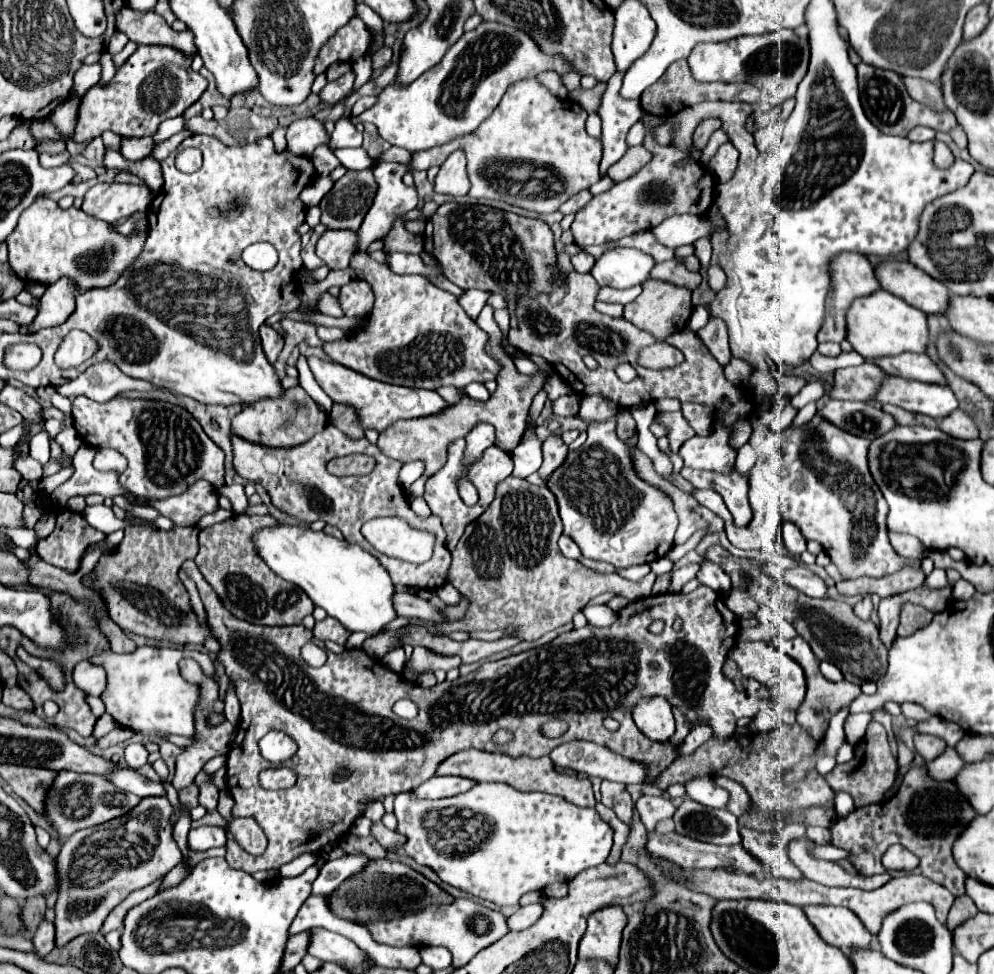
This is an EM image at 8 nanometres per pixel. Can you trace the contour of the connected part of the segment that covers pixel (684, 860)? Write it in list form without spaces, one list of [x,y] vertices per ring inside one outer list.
[[[669,832],[669,834],[651,834],[647,840],[647,850],[651,856],[663,858],[663,860],[671,860],[673,864],[681,866],[683,870],[697,870],[697,868],[727,868],[733,866],[743,874],[759,874],[763,872],[761,864],[741,846],[717,846],[717,844],[709,844],[709,842],[701,842],[689,836],[681,836],[677,832]]]

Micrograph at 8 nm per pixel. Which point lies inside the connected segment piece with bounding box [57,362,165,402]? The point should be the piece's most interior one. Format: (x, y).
(103, 381)

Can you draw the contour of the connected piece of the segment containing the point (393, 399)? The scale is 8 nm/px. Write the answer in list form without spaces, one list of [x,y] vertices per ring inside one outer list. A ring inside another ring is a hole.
[[[309,356],[307,362],[309,362],[309,368],[311,368],[317,384],[327,392],[327,396],[333,402],[349,404],[359,412],[363,428],[375,428],[375,430],[383,432],[385,428],[389,428],[397,420],[429,416],[431,412],[439,412],[439,408],[447,406],[447,402],[433,390],[383,384],[383,382],[371,380],[371,378],[359,374],[359,372],[353,372],[345,366],[339,366],[337,362],[327,362],[327,360],[321,360],[321,358],[315,358],[315,356]]]

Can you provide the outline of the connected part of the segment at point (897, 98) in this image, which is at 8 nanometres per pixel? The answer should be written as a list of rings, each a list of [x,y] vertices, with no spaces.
[[[861,62],[861,64],[857,64],[857,74],[859,74],[859,96],[861,96],[861,104],[865,108],[865,114],[881,132],[895,134],[895,136],[907,136],[915,126],[931,124],[929,128],[941,130],[941,132],[949,132],[955,126],[955,118],[949,112],[939,114],[939,112],[933,112],[931,108],[915,102],[907,94],[903,78],[897,72],[875,68],[875,66]]]

